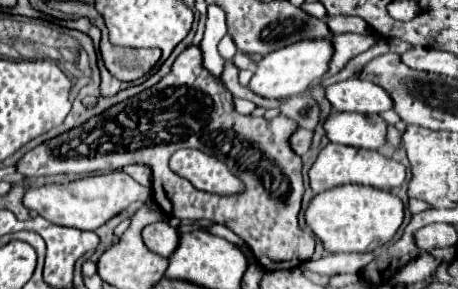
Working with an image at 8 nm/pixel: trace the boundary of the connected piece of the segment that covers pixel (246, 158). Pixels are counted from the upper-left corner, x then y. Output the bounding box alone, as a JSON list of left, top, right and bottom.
[16,45,314,271]

